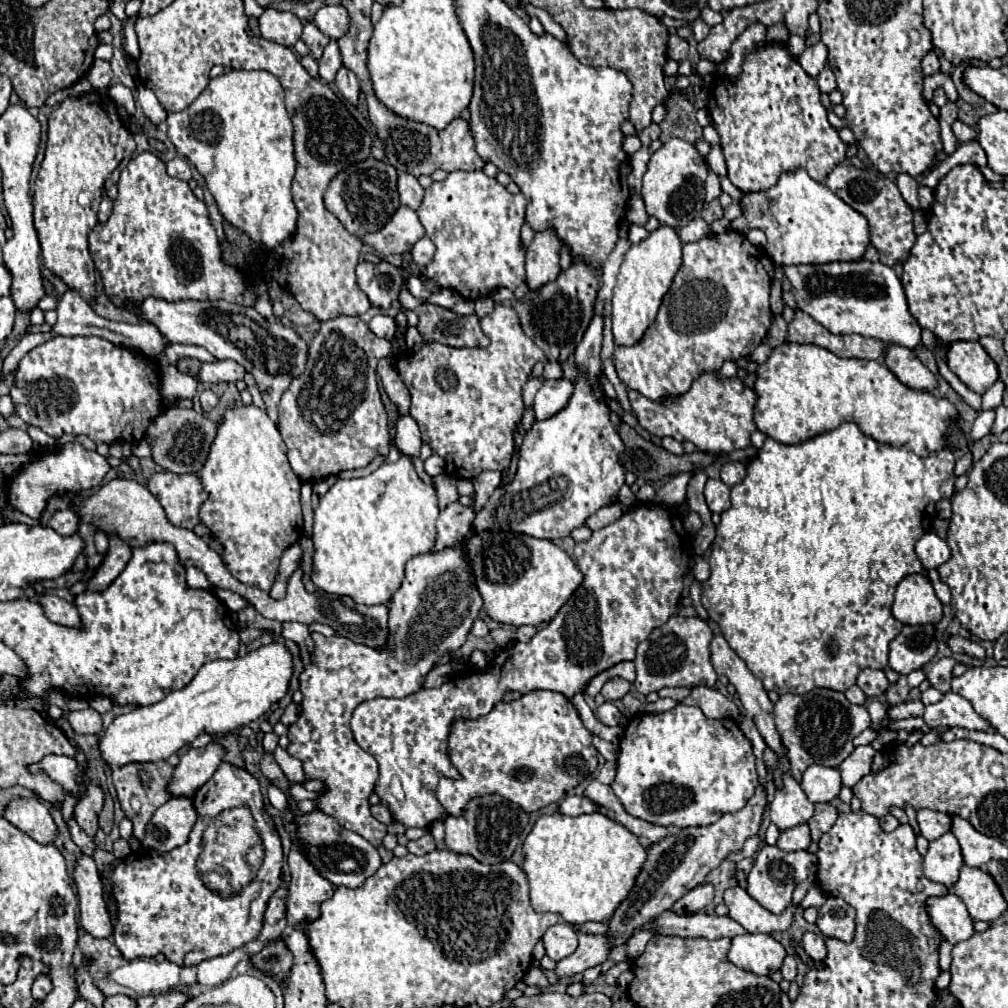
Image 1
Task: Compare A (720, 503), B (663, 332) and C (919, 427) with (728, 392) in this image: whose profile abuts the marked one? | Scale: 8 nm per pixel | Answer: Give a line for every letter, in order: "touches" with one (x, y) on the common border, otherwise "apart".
A: apart
B: touches (670, 397)
C: touches (753, 408)

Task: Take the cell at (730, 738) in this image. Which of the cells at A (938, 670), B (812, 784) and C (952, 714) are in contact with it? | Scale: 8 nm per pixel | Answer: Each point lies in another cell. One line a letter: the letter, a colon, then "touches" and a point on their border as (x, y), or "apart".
A: apart
B: apart
C: apart

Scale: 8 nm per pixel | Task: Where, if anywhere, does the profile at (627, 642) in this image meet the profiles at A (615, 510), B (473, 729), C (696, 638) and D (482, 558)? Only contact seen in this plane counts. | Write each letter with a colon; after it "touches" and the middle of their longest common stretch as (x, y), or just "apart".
A: touches (610, 523)
B: touches (451, 760)
C: touches (651, 633)
D: touches (571, 594)

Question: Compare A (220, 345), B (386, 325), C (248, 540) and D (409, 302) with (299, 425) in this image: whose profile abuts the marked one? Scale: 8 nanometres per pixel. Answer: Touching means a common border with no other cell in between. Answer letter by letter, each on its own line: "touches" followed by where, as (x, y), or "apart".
A: touches (291, 382)
B: touches (375, 334)
C: touches (286, 454)
D: apart

